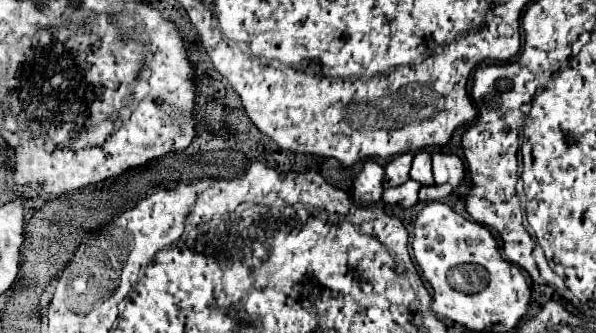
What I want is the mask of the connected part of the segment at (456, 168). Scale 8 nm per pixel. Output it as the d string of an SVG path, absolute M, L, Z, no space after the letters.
M433 153L433 177L437 185L449 183L451 187L459 187L465 181L465 167L457 155Z

